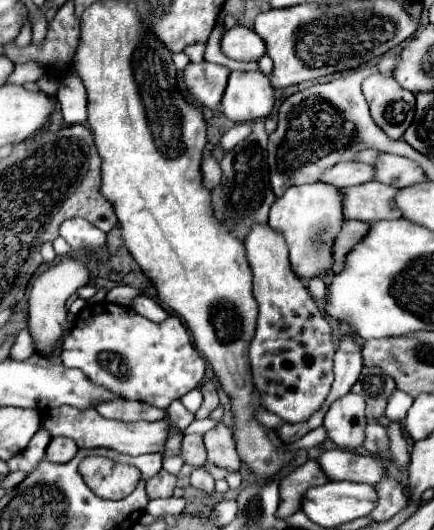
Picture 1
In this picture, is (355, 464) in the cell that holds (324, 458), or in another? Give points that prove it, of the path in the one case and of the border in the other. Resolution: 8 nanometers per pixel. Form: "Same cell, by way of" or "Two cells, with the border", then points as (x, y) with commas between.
Same cell, by way of (340, 469)

